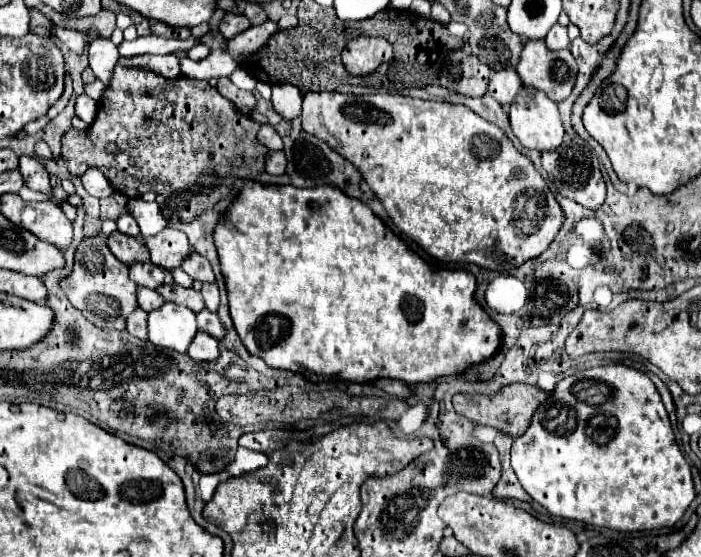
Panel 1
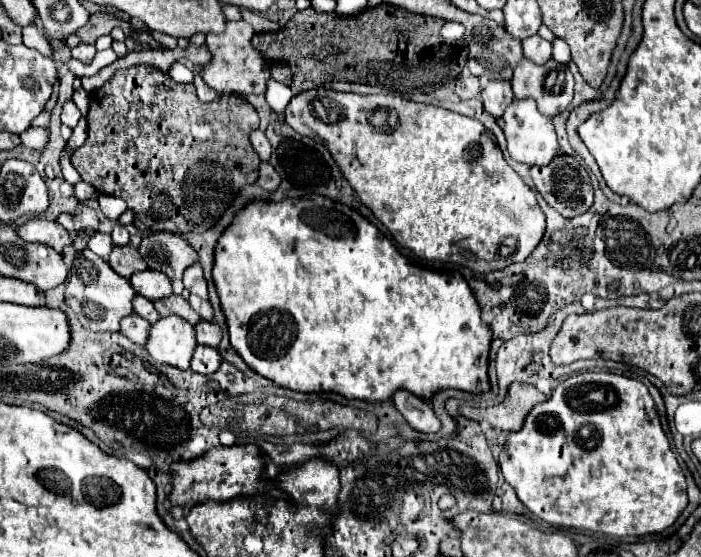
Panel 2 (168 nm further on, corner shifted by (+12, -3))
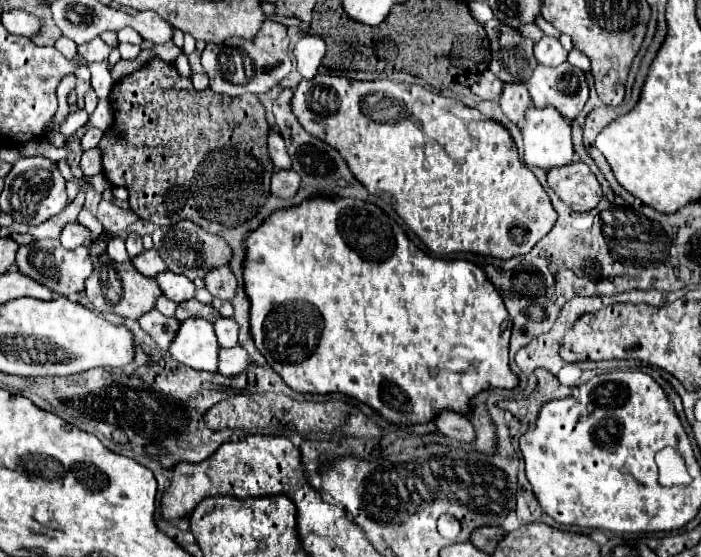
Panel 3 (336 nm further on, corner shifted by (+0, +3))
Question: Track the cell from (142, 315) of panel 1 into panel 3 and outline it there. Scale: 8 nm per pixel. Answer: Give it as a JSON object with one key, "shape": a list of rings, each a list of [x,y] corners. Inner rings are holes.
{"shape":[[[156,308],[150,310],[150,312],[146,312],[138,322],[140,322],[140,328],[142,328],[146,334],[150,334],[150,336],[154,338],[154,342],[156,342],[162,350],[168,350],[168,346],[170,346],[174,334],[176,334],[176,330],[178,330],[178,324],[180,324],[176,318],[168,318],[168,316],[164,316],[164,314],[160,314]]]}

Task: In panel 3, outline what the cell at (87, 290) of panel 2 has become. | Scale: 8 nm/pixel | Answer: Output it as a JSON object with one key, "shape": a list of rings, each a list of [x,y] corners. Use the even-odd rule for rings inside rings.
{"shape":[[[106,252],[96,256],[94,270],[92,270],[90,278],[86,280],[86,296],[98,312],[102,312],[102,314],[112,312],[112,314],[118,314],[118,316],[130,318],[130,320],[138,320],[142,314],[150,312],[160,294],[162,294],[162,290],[154,278],[140,274],[132,264],[114,262]]]}

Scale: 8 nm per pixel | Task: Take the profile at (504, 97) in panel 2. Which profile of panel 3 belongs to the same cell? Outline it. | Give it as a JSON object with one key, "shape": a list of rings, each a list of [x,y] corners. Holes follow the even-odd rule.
{"shape":[[[506,84],[500,96],[500,106],[502,112],[514,122],[514,124],[522,124],[524,120],[524,110],[532,104],[530,94],[526,90],[524,84]]]}

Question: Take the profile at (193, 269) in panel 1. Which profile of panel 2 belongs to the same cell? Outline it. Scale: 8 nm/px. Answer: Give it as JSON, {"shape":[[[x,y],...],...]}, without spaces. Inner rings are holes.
{"shape":[[[192,264],[192,268],[188,268],[184,272],[184,278],[182,278],[186,290],[190,290],[192,294],[200,296],[202,300],[208,298],[208,290],[206,290],[206,280],[204,280],[204,274],[202,274],[202,268],[200,264]]]}

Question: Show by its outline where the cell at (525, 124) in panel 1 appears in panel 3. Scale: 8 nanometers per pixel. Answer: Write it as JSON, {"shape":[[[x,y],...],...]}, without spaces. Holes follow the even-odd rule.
{"shape":[[[530,106],[526,110],[526,122],[522,128],[522,136],[524,136],[524,160],[528,166],[540,166],[544,170],[550,170],[552,166],[564,166],[568,162],[572,162],[574,158],[574,148],[572,148],[572,138],[570,138],[570,122],[558,114],[558,110],[554,110],[552,106],[546,108],[538,108],[538,106]]]}

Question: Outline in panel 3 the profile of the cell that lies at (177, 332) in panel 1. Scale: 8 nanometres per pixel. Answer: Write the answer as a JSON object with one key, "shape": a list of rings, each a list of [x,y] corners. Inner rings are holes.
{"shape":[[[186,318],[180,322],[168,352],[188,368],[216,372],[218,350],[220,344],[216,342],[212,324],[204,318]]]}

